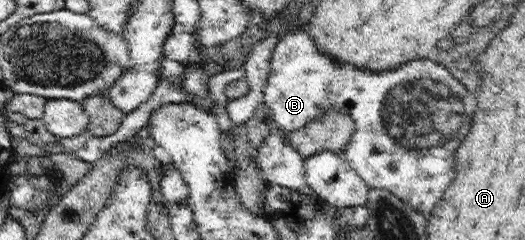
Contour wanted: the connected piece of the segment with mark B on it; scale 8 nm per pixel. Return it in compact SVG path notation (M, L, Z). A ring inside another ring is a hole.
M300 30L283 36L274 48L263 102L272 110L277 130L285 134L302 129L329 111L348 112L356 132L344 146L342 154L350 167L368 187L386 189L417 211L429 213L456 174L454 154L466 138L476 110L476 94L454 78L434 56L414 59L385 71L372 71L334 61L330 55L318 51L308 32Z

